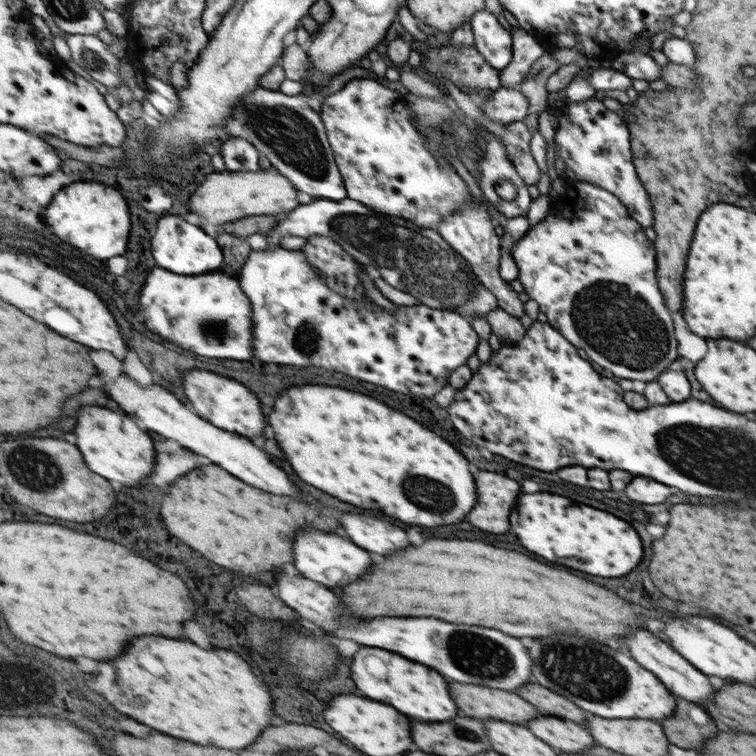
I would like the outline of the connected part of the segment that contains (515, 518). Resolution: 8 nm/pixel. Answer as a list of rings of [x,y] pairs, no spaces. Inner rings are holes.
[[[521,494],[517,510],[509,514],[509,526],[525,550],[553,564],[561,564],[593,576],[623,576],[641,560],[639,538],[627,522],[607,512],[583,504],[573,504],[571,500],[557,494]]]

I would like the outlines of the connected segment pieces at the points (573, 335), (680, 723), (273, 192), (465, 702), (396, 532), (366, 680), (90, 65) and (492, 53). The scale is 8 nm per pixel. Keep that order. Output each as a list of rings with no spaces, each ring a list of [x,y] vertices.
[[[568,181],[565,192],[557,196],[553,208],[545,215],[545,217],[536,224],[529,226],[525,234],[511,246],[511,258],[517,266],[517,280],[523,286],[523,292],[527,294],[531,300],[537,302],[538,310],[546,316],[546,322],[549,326],[559,331],[573,346],[585,353],[591,362],[599,364],[601,368],[609,370],[613,376],[617,378],[625,378],[625,380],[641,380],[641,382],[653,381],[655,377],[660,376],[661,371],[665,371],[672,364],[671,360],[676,360],[675,356],[675,338],[673,338],[673,326],[671,326],[671,316],[669,309],[665,306],[663,294],[659,294],[657,283],[655,282],[655,252],[653,244],[643,236],[641,225],[625,210],[625,205],[611,193],[595,183],[587,183],[587,181]]]
[[[676,697],[673,715],[661,720],[659,724],[669,743],[689,750],[699,750],[705,741],[713,739],[719,731],[716,723],[699,704],[681,697]]]
[[[277,167],[257,172],[212,172],[191,198],[191,210],[203,216],[203,222],[223,226],[250,216],[284,216],[299,206],[299,190]]]
[[[451,681],[449,694],[457,698],[457,708],[471,718],[497,718],[521,725],[540,716],[532,703],[513,691]]]
[[[341,512],[337,520],[345,528],[347,536],[353,538],[353,542],[357,542],[357,546],[361,546],[363,550],[387,556],[393,554],[397,548],[409,544],[403,530],[389,522],[347,512]]]
[[[365,650],[361,658],[351,660],[351,680],[359,692],[363,690],[363,696],[375,702],[385,702],[395,710],[401,710],[401,714],[409,714],[411,718],[445,722],[455,716],[455,704],[447,696],[447,686],[441,674],[405,658],[393,658],[393,654],[385,654],[385,658],[381,658],[377,650]]]
[[[66,35],[65,40],[71,58],[94,80],[103,84],[109,91],[121,86],[121,58],[117,58],[109,46],[97,36]]]
[[[485,10],[474,13],[470,19],[470,28],[475,50],[483,56],[485,63],[499,71],[512,61],[509,32],[499,26],[492,13]]]

